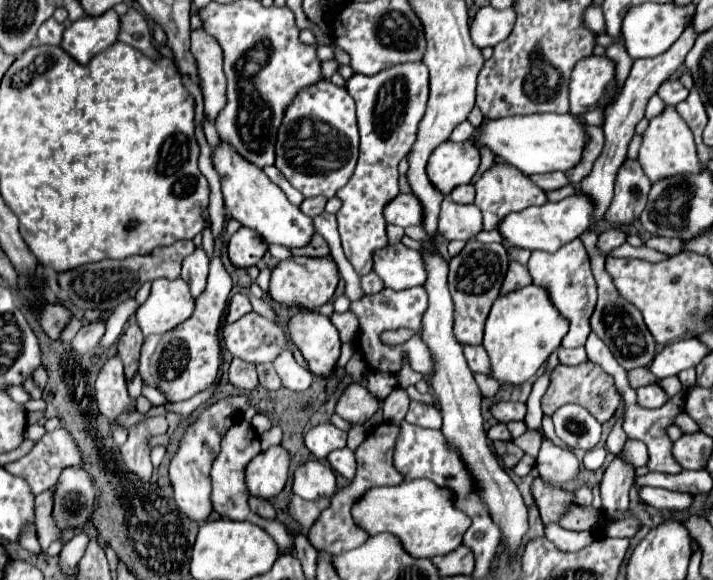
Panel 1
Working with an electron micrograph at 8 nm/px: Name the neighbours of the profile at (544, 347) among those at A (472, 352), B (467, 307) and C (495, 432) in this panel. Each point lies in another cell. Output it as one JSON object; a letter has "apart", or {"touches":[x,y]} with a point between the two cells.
{"A":{"touches":[487,357]},"B":{"touches":[487,318]},"C":"apart"}

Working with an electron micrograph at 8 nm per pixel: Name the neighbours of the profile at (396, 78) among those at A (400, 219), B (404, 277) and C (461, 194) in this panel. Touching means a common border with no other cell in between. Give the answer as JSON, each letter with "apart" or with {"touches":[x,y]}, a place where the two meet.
{"A":{"touches":[383,208]},"B":{"touches":[373,252]},"C":"apart"}

